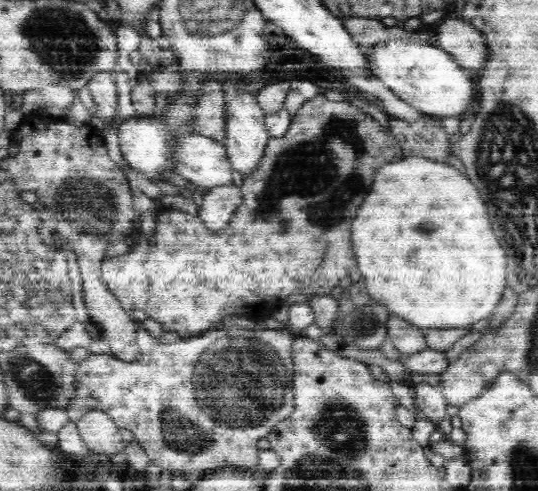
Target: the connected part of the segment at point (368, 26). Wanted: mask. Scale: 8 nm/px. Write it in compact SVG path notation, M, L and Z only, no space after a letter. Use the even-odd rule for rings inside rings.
M348 17L341 21L364 54L367 54L380 42L400 39L403 41L421 40L416 33L407 32L403 28L387 28L385 24L381 23L381 20L377 19Z

